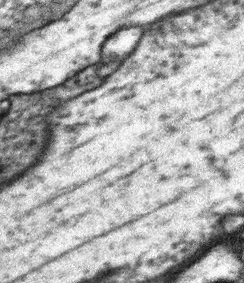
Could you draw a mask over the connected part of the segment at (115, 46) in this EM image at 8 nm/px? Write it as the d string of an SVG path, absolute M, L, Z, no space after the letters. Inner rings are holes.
M128 26L105 39L104 46L101 48L101 64L124 60L136 46L138 39L142 36L143 27Z

